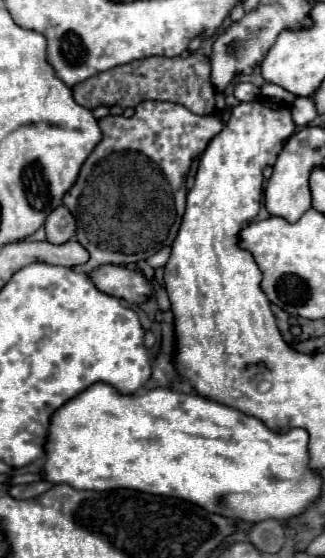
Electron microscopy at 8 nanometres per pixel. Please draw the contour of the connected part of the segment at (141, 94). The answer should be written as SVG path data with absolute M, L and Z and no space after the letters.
M191 53L187 57L147 57L127 65L113 67L99 75L93 75L77 85L73 85L73 97L85 109L95 109L99 105L111 107L119 105L123 109L137 107L141 101L157 99L185 105L197 115L211 115L215 111L215 87L207 77L209 57L203 53Z

